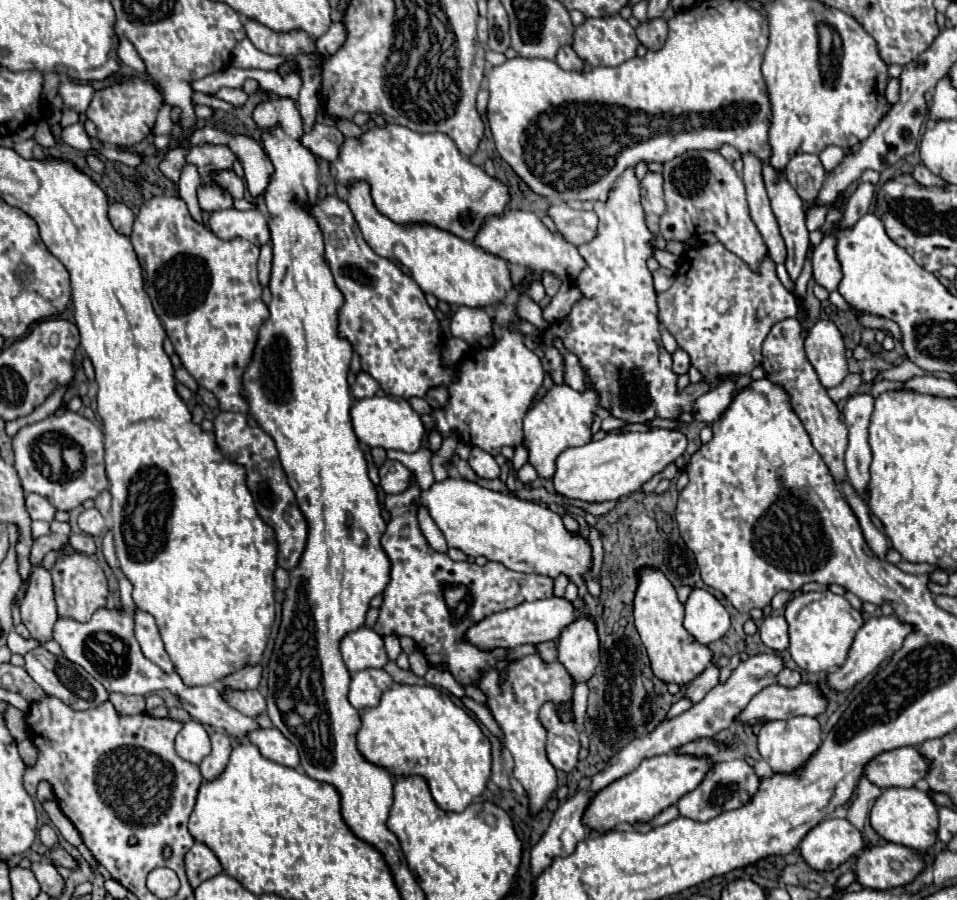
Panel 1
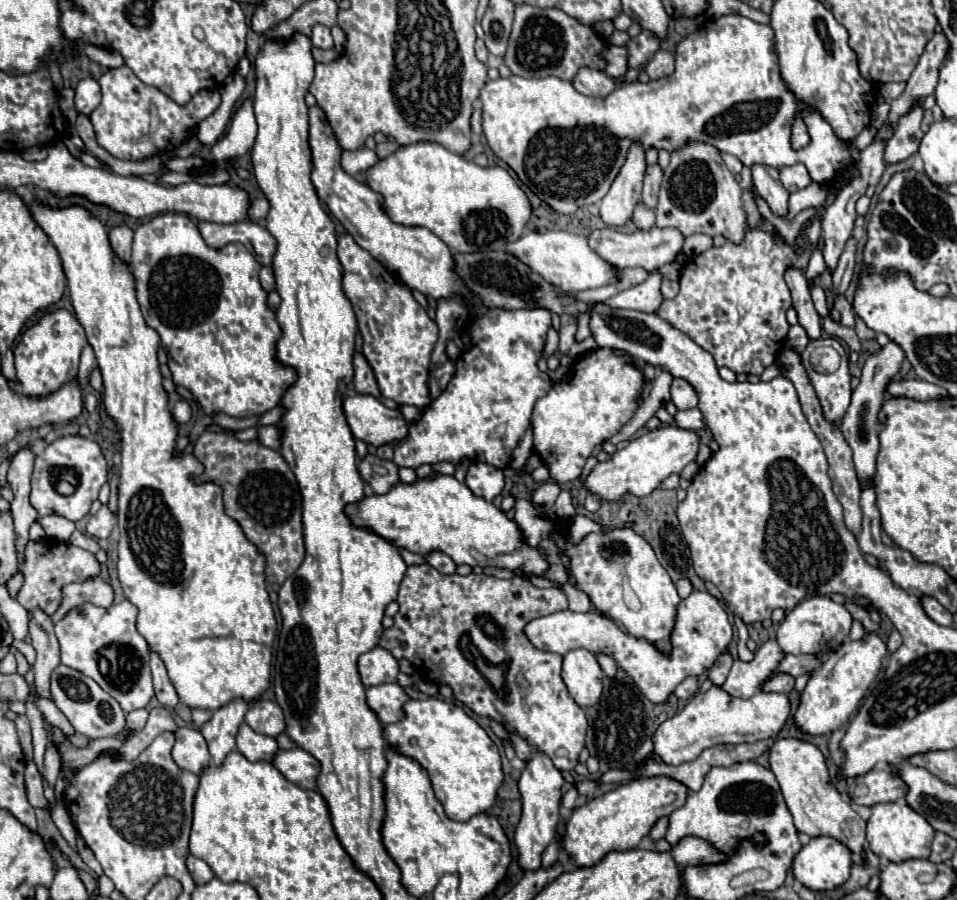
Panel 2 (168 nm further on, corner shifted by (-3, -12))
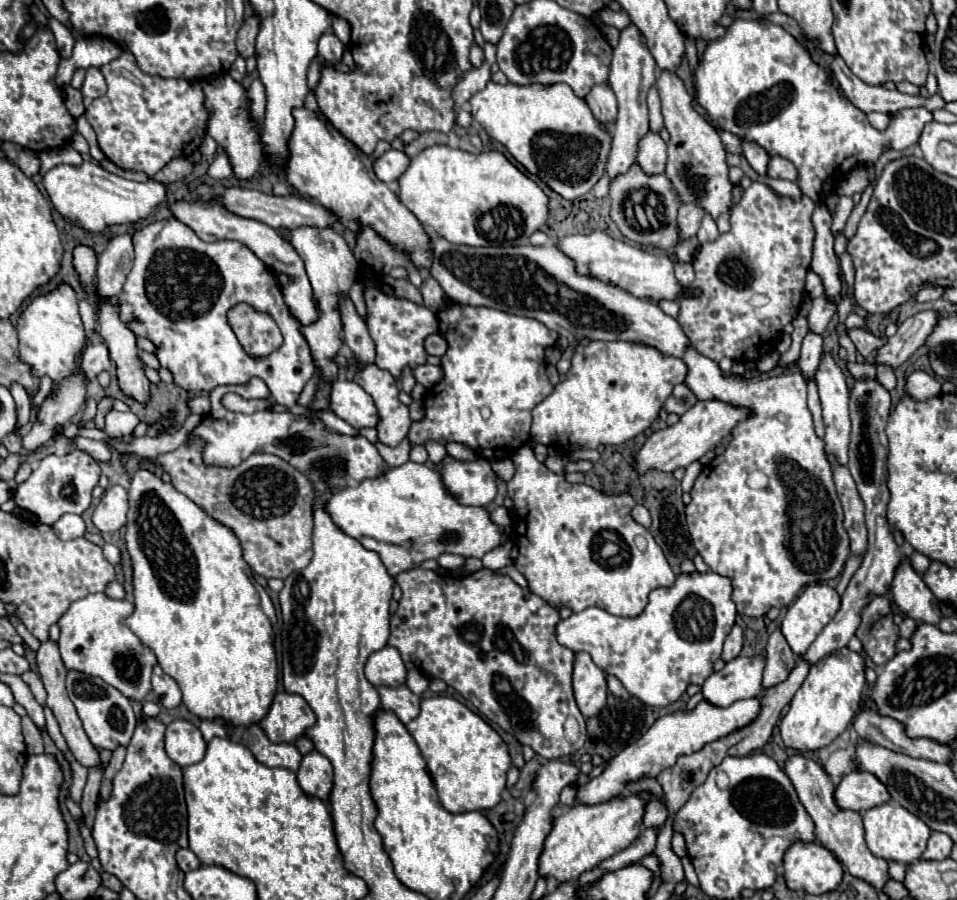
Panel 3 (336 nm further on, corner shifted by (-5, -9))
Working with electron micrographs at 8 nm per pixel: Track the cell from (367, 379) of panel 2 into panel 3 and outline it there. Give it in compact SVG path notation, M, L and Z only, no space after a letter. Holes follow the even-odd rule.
M349 296L339 298L339 314L341 314L341 324L345 332L345 342L351 348L353 356L357 358L357 364L369 364L375 362L375 342L369 336L365 320L357 314L353 302Z

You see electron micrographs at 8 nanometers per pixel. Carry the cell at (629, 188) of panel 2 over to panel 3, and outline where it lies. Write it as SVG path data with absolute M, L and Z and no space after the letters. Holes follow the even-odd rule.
M629 24L621 30L619 44L613 50L613 62L611 62L611 76L609 84L617 96L619 102L619 116L615 122L615 128L611 130L611 152L607 158L607 174L613 178L613 174L621 174L629 170L629 166L635 162L637 154L637 138L649 130L649 116L647 116L647 90L655 84L657 72L655 72L653 56L649 54L649 48L645 46L645 38L639 32L635 24Z

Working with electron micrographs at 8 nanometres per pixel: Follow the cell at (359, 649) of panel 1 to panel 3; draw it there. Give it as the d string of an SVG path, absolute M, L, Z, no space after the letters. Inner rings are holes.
M385 646L383 650L369 656L365 664L365 676L373 686L397 688L405 684L407 670L399 652L391 646Z

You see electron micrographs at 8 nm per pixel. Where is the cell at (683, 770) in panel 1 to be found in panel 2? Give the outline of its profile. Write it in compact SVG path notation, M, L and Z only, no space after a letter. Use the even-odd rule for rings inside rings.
M665 775L643 777L627 785L619 785L617 789L595 797L573 811L567 819L565 833L561 835L563 849L579 867L599 863L611 849L635 849L661 817L669 817L675 809L685 805L689 793L687 785Z

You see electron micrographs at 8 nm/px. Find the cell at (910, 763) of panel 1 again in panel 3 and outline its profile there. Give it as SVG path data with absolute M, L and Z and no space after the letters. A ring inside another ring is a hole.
M859 770L843 776L833 796L835 804L841 810L853 810L853 812L863 812L891 800L885 786L881 786L881 782L873 778L873 774Z

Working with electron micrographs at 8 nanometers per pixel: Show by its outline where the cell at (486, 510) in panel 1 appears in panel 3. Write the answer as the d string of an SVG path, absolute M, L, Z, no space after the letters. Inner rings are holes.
M411 460L375 478L365 478L357 486L333 492L325 510L341 532L377 552L393 578L399 572L419 568L423 560L437 560L443 552L483 558L501 544L501 530L489 520L485 508L461 506L447 494L441 476L429 464Z

